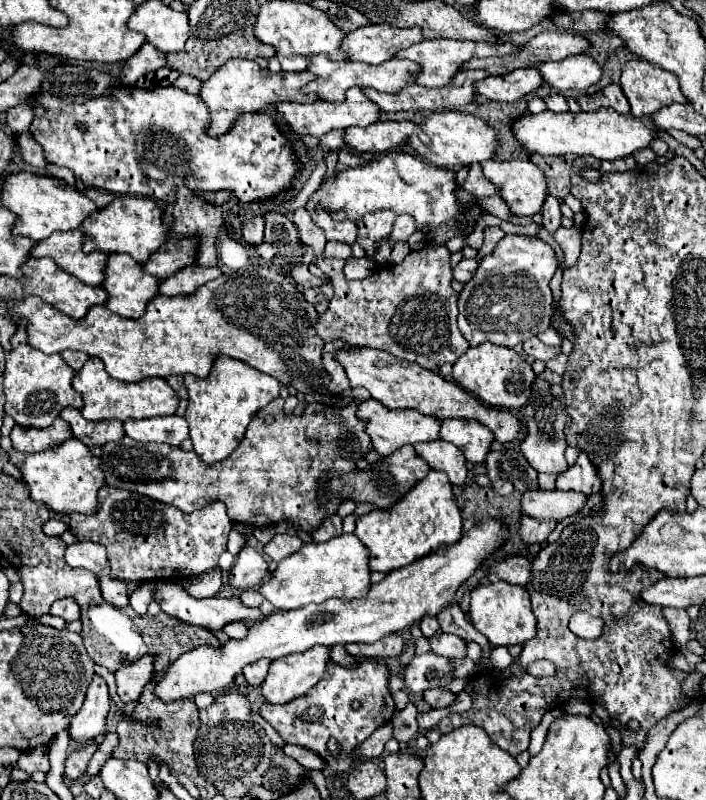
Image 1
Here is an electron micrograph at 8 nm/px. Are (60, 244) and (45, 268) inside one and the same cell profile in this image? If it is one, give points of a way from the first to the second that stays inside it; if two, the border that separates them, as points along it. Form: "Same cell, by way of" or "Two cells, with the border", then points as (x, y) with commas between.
Two cells, with the border (31, 257), (52, 258), (62, 270), (78, 278), (80, 282), (89, 285), (102, 285)

